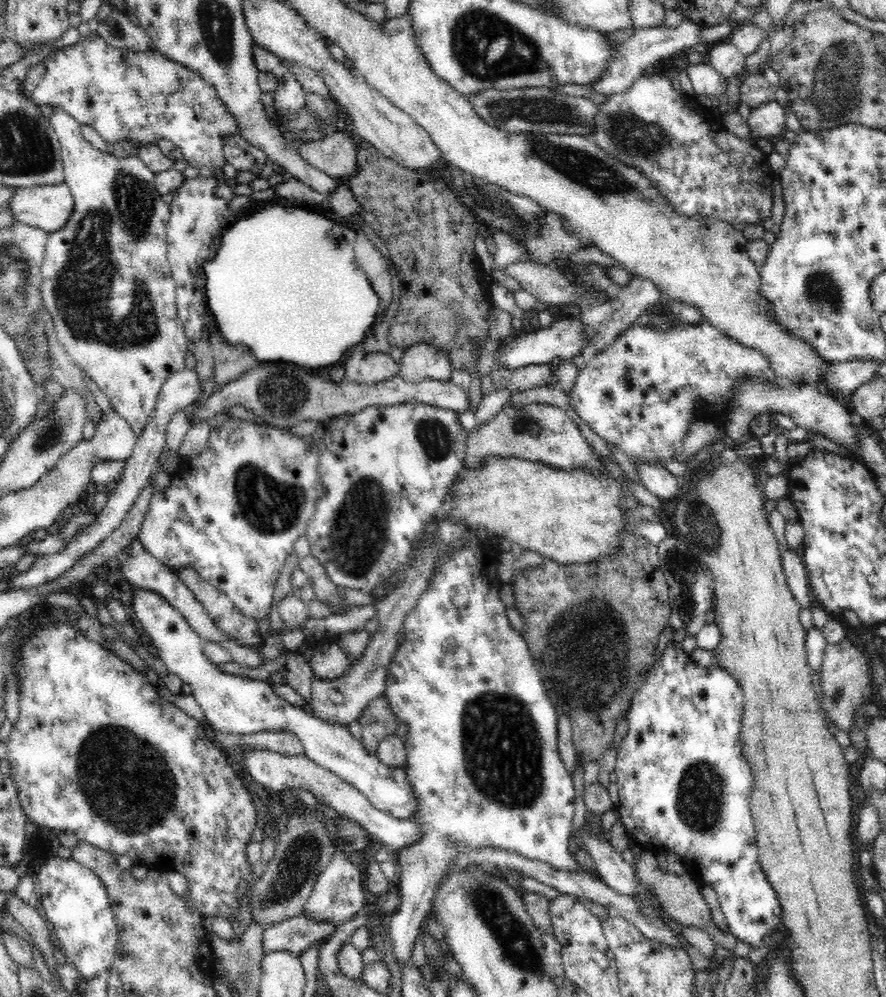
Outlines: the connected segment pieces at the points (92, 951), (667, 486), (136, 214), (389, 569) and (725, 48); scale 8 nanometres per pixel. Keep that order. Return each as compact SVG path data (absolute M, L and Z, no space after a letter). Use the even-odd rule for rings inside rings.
M59 856L44 864L36 876L36 894L56 932L58 948L63 950L67 963L74 964L85 980L108 973L118 945L115 914L101 882L93 870L73 858Z
M636 466L641 486L644 486L652 495L664 501L676 500L680 485L677 476L670 474L662 466Z
M52 107L53 112L49 117L59 141L63 157L63 182L68 185L71 195L74 199L74 208L69 221L60 230L50 233L47 238L46 256L41 266L43 276L41 284L41 302L50 317L52 317L53 332L56 333L56 340L66 349L68 356L81 369L86 371L87 376L94 380L100 390L111 400L111 407L118 413L132 429L132 432L138 437L146 428L148 421L151 420L151 414L155 412L156 401L159 398L160 389L163 388L164 381L172 373L179 373L185 369L186 354L188 344L190 343L185 334L183 323L177 318L176 304L176 283L172 278L168 254L167 243L167 222L171 213L170 205L162 201L162 194L155 189L155 172L150 170L138 155L117 158L112 153L105 154L96 149L90 142L84 139L80 131L80 124L72 119L64 110Z
M416 400L397 403L396 405L367 406L354 414L330 417L328 420L324 420L324 423L325 432L322 438L317 440L320 446L319 480L323 485L324 494L316 503L316 512L308 524L305 536L308 537L311 544L311 555L326 569L330 581L336 587L360 590L374 595L376 589L388 582L390 576L408 562L412 542L416 538L420 538L422 531L431 521L436 520L440 506L449 496L450 487L457 480L458 474L464 470L469 432L460 424L459 413Z
M732 43L714 44L705 51L709 62L726 79L739 76L744 70L745 56Z

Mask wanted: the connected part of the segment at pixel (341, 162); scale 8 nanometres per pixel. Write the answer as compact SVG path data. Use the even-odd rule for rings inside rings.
M343 126L323 139L300 143L298 151L306 162L336 179L342 180L357 173L357 144Z

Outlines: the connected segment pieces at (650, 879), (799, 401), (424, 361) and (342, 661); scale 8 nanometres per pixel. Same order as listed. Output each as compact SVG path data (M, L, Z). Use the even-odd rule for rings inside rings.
M649 848L642 850L640 858L635 862L635 866L637 866L637 875L640 880L648 885L651 892L656 893L656 898L666 916L676 920L681 925L699 927L706 931L717 946L726 946L726 948L737 946L736 938L732 934L726 934L726 932L721 931L712 921L708 905L704 901L702 893L700 893L701 884L696 883L695 875L691 872L683 873L681 876L671 872L664 873L659 865L657 856Z
M744 377L739 385L735 386L735 405L739 406L729 412L729 418L724 426L724 434L736 440L737 444L746 442L750 438L749 424L754 416L770 410L773 413L784 413L790 415L796 427L808 429L811 434L820 433L826 435L830 441L838 443L842 451L850 454L868 467L868 463L862 457L862 447L860 447L853 419L856 419L848 406L841 400L820 391L812 385L799 385L781 381L776 384L768 384L768 381L756 381L756 377Z
M416 343L404 349L398 366L397 376L412 383L426 379L450 380L454 370L454 362L451 362L446 350L424 343Z
M320 641L313 650L309 665L321 679L334 679L346 674L351 665L348 654L334 641Z

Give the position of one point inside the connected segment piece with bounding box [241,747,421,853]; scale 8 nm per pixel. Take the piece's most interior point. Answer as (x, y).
(277, 771)

